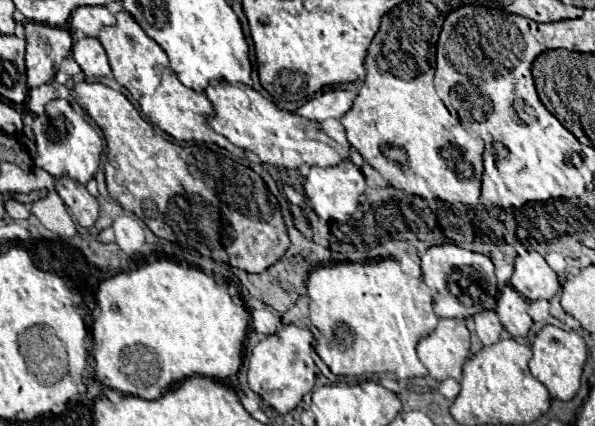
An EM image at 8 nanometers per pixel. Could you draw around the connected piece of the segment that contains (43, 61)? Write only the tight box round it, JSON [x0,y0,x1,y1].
[26,22,72,88]

